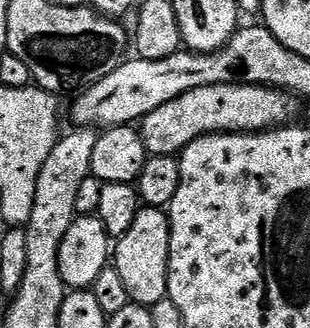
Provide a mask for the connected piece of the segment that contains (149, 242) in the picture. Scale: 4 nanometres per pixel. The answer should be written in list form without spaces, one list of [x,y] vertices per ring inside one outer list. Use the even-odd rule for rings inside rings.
[[[141,206],[134,225],[114,243],[114,266],[130,293],[132,302],[151,309],[158,301],[168,298],[168,262],[170,261],[170,225],[167,214],[158,207]]]

